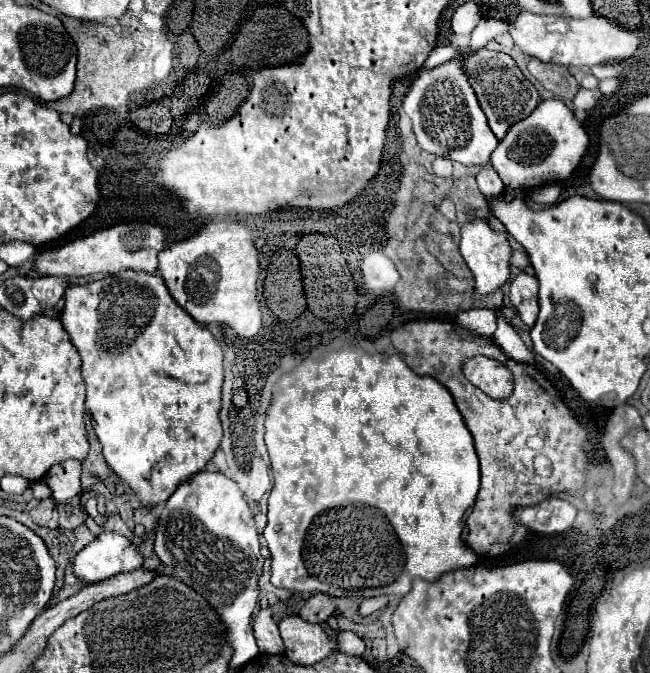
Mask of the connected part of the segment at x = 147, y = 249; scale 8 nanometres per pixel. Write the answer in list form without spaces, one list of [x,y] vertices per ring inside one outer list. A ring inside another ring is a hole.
[[[142,221],[118,223],[110,229],[102,229],[92,235],[75,239],[60,249],[42,253],[38,257],[36,267],[42,275],[60,275],[60,277],[84,277],[84,275],[94,275],[94,273],[108,275],[122,269],[154,273],[158,267],[156,255],[164,247],[166,247],[166,233],[160,225],[142,223]]]

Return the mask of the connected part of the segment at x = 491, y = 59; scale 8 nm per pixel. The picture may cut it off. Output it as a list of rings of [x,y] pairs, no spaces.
[[[480,49],[466,59],[466,73],[478,95],[480,107],[484,109],[484,113],[488,117],[488,125],[498,141],[502,141],[506,137],[508,129],[514,123],[526,119],[540,103],[540,95],[538,95],[536,87],[522,75],[522,71],[514,63],[514,59],[506,53]]]

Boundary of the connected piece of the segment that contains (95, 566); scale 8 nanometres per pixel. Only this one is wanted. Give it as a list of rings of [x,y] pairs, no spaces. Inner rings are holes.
[[[104,531],[74,559],[74,575],[94,583],[142,567],[140,547],[118,533]]]

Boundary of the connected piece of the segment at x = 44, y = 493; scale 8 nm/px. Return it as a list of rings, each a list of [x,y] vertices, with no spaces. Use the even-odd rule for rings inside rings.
[[[40,479],[40,481],[32,481],[32,483],[30,483],[30,489],[32,489],[32,493],[34,493],[34,499],[38,499],[38,501],[48,499],[48,497],[52,495],[52,491],[50,491],[50,487],[46,485],[44,479]]]

